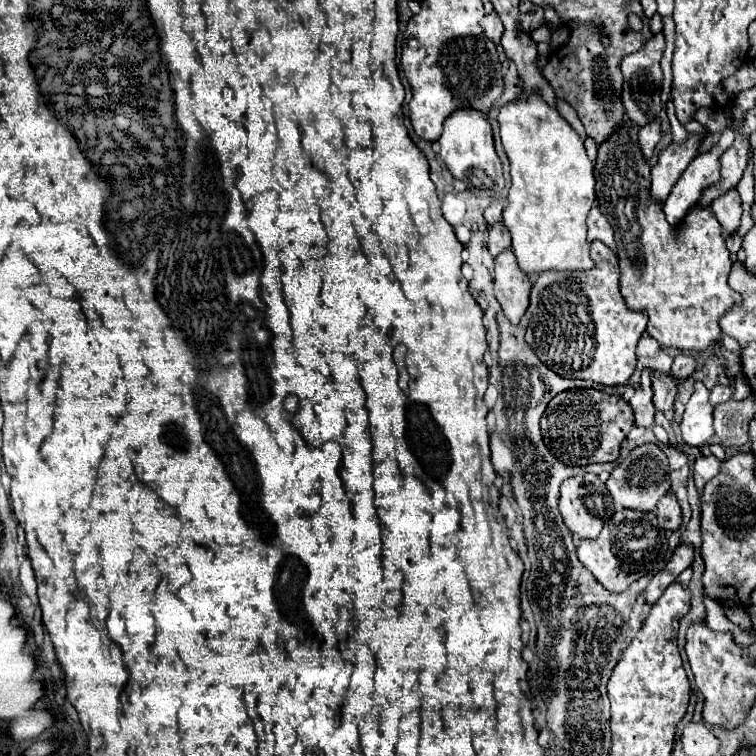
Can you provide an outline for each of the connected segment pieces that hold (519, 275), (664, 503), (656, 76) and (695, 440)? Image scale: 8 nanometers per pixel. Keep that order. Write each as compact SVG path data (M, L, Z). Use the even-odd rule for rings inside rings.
M510 249L500 253L494 259L494 295L512 323L518 323L528 309L530 289L532 281L518 267L514 253Z
M666 493L666 497L660 499L658 507L656 507L656 517L660 521L660 527L664 529L678 529L682 515L680 515L680 505L676 501L674 493Z
M656 33L650 37L648 45L644 45L640 51L624 57L622 61L622 75L624 75L624 85L622 85L622 103L624 109L628 113L628 117L638 123L638 125L646 125L652 119L660 119L662 121L662 131L670 129L668 117L666 117L666 109L660 101L660 93L662 93L662 69L660 69L660 59L664 53L664 33Z
M704 383L694 385L696 391L692 393L686 411L682 415L680 431L682 439L690 447L702 447L714 437L714 427L712 427L712 407L708 403L710 391L704 387Z

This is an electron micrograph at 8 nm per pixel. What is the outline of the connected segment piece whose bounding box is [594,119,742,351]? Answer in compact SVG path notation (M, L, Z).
M630 119L622 125L622 129L614 131L604 145L598 145L598 157L594 165L596 175L596 197L600 211L608 217L608 223L614 229L614 239L618 245L618 259L620 259L620 293L630 309L646 311L648 315L648 333L662 345L662 347L676 347L676 349L706 349L720 339L720 325L718 319L742 297L730 289L728 273L732 269L730 253L726 243L720 235L720 223L716 221L714 213L708 207L694 205L684 223L672 227L662 211L662 205L650 197L650 165L642 155L638 145L638 131L640 127L634 125Z

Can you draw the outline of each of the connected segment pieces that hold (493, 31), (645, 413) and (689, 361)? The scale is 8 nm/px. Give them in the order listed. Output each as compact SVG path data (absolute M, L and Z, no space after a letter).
M490 13L482 19L482 29L484 29L484 35L494 43L494 45L500 45L500 37L502 37L502 31L504 27L500 25L500 19L496 17L496 13Z
M644 369L640 383L636 387L634 397L630 399L630 405L634 409L636 425L640 427L652 427L654 425L654 403L652 403L652 371Z
M684 353L676 355L674 365L672 365L672 371L670 371L672 375L676 375L676 379L686 379L686 377L690 377L694 371L696 371L696 359L694 359L694 357L684 355Z

